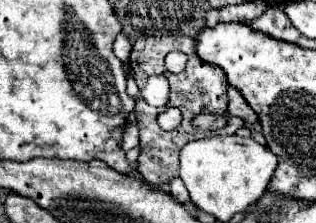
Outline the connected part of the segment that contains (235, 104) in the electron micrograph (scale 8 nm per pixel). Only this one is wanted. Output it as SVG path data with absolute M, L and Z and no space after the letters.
M232 86L228 88L228 98L230 98L230 102L228 102L228 114L238 116L238 118L242 118L248 124L258 122L256 112L248 106L248 102L242 98L242 94L236 88L232 88Z

